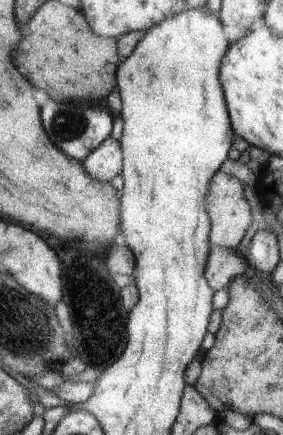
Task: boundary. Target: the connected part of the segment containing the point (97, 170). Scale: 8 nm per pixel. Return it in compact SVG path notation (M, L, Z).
M108 137L96 150L90 152L81 165L90 178L110 183L110 180L121 174L123 169L120 143Z

